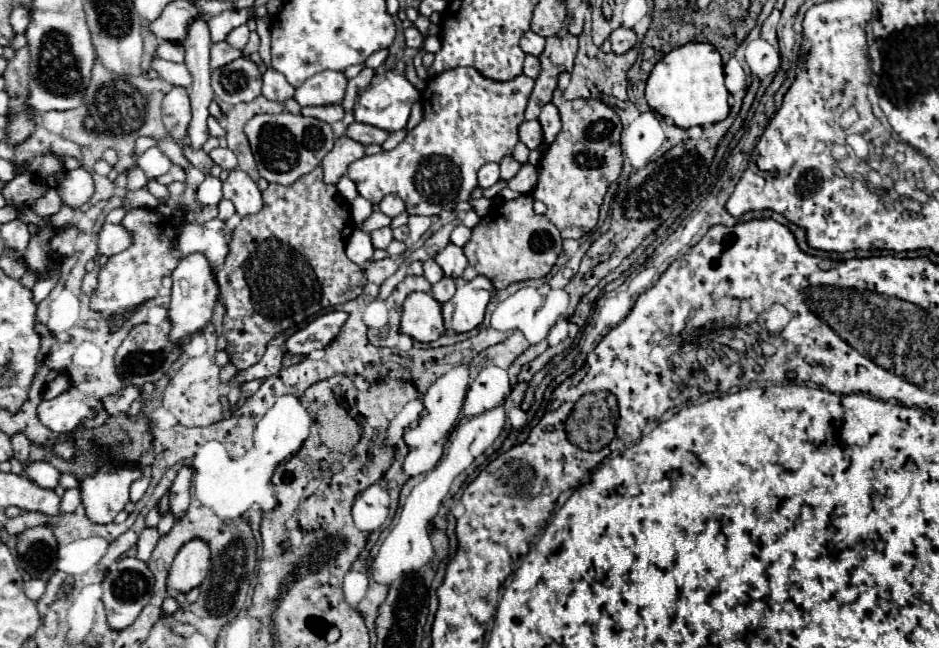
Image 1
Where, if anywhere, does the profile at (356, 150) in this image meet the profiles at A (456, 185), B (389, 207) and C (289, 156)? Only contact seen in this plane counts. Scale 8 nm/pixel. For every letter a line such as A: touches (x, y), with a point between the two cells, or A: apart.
A: touches (353, 161)
B: apart
C: touches (327, 152)

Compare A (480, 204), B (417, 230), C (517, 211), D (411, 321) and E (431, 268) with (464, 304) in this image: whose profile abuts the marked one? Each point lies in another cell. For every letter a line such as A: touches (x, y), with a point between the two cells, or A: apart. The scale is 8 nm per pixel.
A: apart
B: apart
C: touches (481, 275)
D: touches (443, 318)
E: apart

